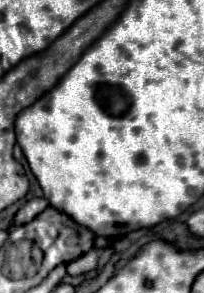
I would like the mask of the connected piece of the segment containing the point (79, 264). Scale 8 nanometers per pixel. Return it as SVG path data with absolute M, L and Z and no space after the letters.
M99 248L89 250L89 254L83 254L81 258L77 258L77 260L73 260L73 262L67 264L67 274L69 276L79 276L79 274L85 274L89 270L95 270L99 256L101 256Z

